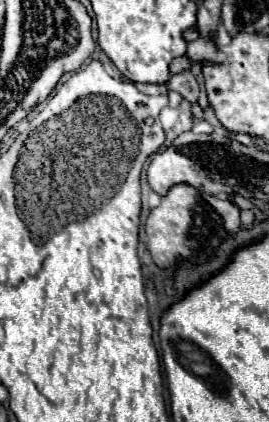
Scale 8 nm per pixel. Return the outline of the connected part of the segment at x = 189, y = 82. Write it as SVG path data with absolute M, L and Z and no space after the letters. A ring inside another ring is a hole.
M187 70L183 74L175 74L169 82L167 82L169 90L179 92L187 102L197 102L199 100L199 84L193 78L193 74Z

